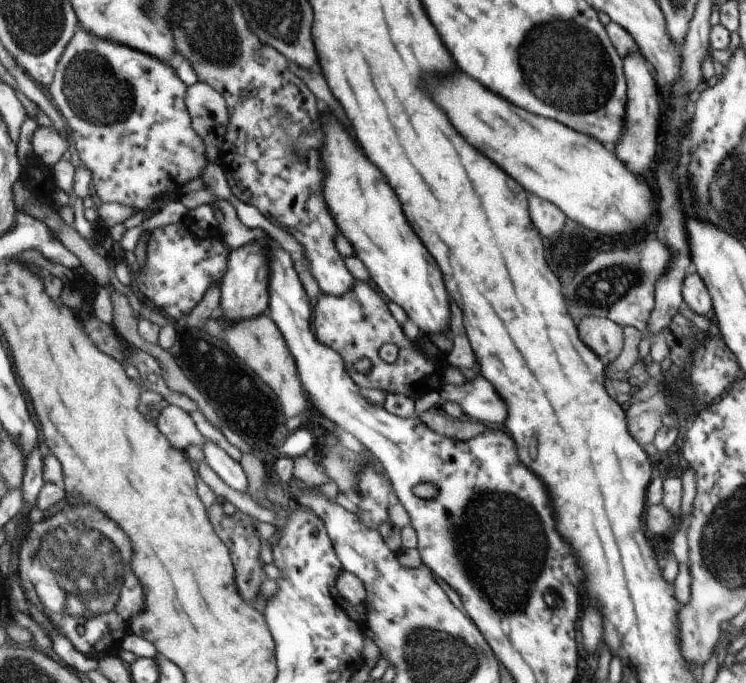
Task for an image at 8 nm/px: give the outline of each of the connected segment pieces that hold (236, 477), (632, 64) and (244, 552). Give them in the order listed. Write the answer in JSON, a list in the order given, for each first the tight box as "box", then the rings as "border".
[{"box":[201,438,247,492],"border":[[[203,438],[201,446],[204,460],[209,468],[225,483],[229,488],[237,492],[246,492],[247,479],[241,465],[235,462],[221,447],[215,446],[211,440]]]},{"box":[613,54,659,176],"border":[[[627,54],[622,58],[626,79],[625,136],[613,146],[615,155],[619,154],[619,158],[623,158],[627,166],[631,166],[631,170],[643,176],[649,174],[649,164],[655,158],[655,140],[657,140],[655,132],[657,132],[657,118],[659,118],[659,98],[647,65],[646,60],[639,54]]]},{"box":[207,499,265,600],"border":[[[218,499],[207,507],[211,512],[211,522],[215,522],[215,530],[219,538],[223,538],[227,546],[231,546],[231,558],[235,558],[235,576],[239,578],[239,590],[243,590],[243,598],[253,600],[259,594],[259,586],[265,581],[265,574],[261,572],[261,560],[257,554],[259,542],[253,528],[253,520],[237,509],[231,515],[227,515],[223,512],[222,506],[223,501]]]}]

